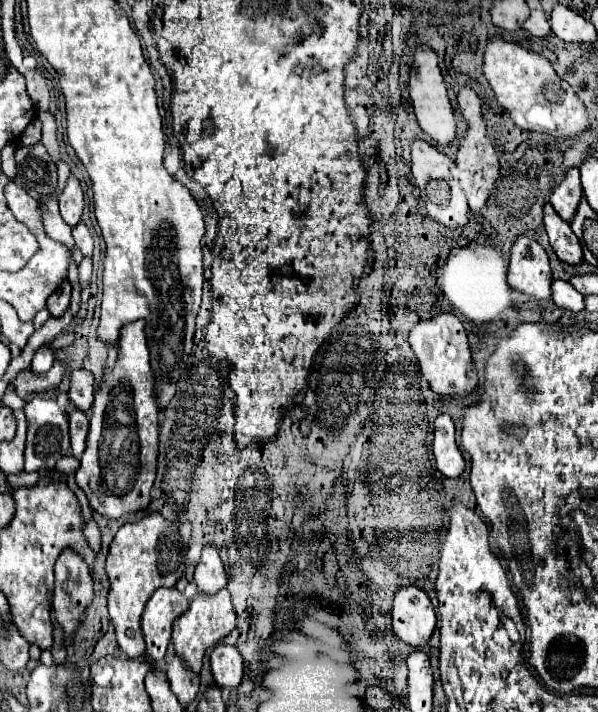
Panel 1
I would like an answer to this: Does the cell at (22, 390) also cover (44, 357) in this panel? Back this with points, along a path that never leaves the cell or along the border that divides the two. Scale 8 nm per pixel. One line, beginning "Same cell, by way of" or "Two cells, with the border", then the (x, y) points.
Two cells, with the border (30, 368), (37, 375), (41, 375), (47, 373), (47, 371), (51, 369), (55, 360)

